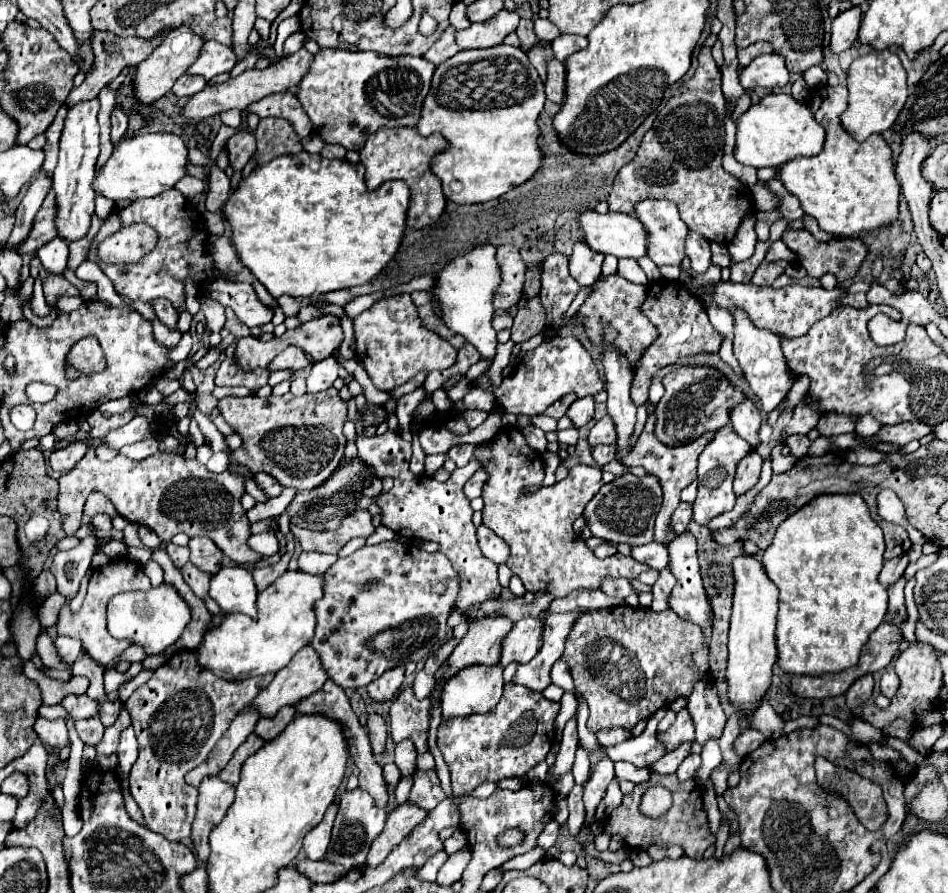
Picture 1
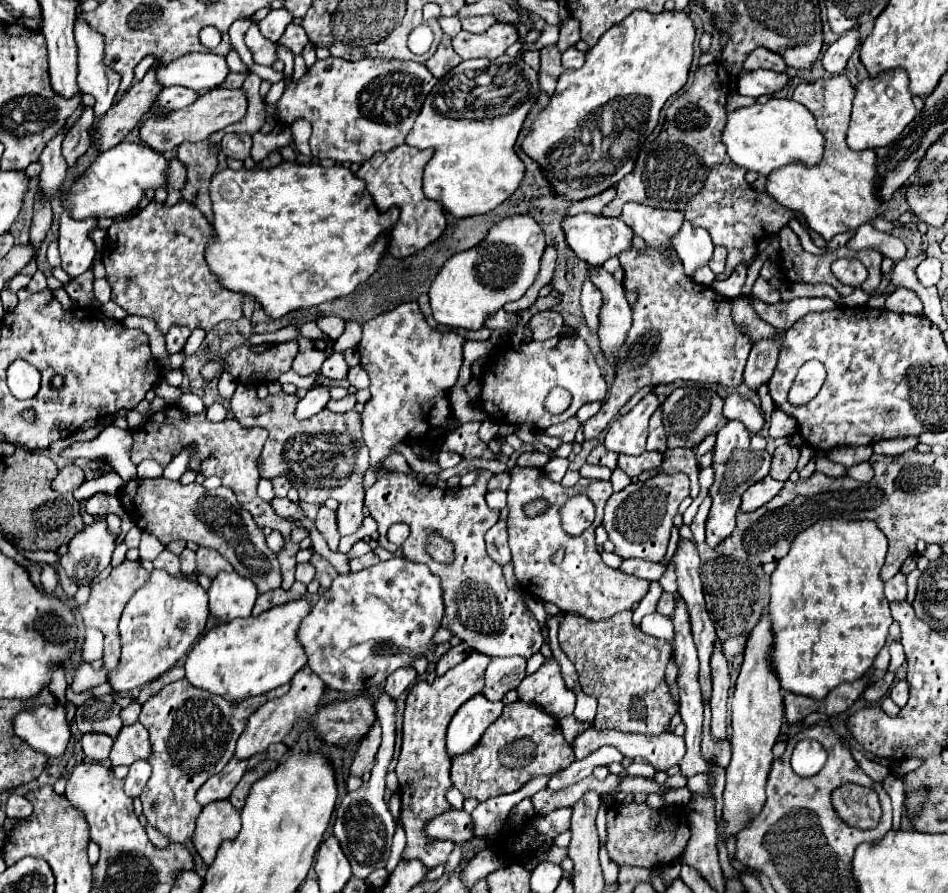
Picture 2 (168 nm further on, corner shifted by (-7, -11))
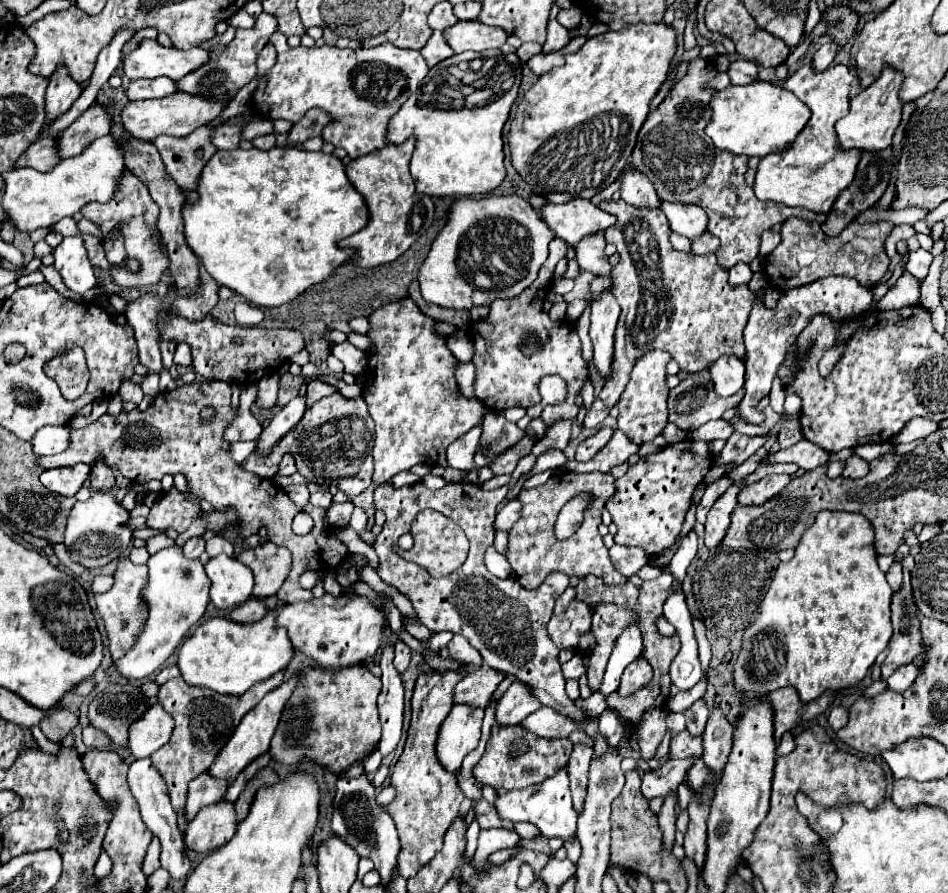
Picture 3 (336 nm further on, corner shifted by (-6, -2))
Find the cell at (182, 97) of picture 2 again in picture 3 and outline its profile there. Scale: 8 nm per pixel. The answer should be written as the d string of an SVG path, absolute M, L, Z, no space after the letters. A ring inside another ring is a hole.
M153 78L153 80L131 80L127 88L129 100L147 100L163 98L175 92L175 82L171 78Z

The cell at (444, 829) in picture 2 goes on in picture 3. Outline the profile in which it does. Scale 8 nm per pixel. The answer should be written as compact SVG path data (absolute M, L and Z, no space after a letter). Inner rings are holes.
M483 798L479 800L479 804L475 808L475 818L477 818L481 828L505 828L505 830L513 830L513 822L499 818L495 806L491 802L483 800Z

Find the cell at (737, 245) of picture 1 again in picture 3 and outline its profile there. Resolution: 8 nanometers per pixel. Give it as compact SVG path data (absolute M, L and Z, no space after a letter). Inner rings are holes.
M737 264L729 270L729 284L731 286L743 286L743 284L749 284L751 282L751 268L749 264Z

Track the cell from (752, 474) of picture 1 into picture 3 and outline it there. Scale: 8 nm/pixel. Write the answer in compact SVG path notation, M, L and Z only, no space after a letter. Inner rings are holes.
M787 474L765 476L761 482L743 488L739 492L737 500L743 506L759 506L759 504L765 504L767 500L771 500L773 496L777 496L789 482L791 482L791 476L787 476Z

